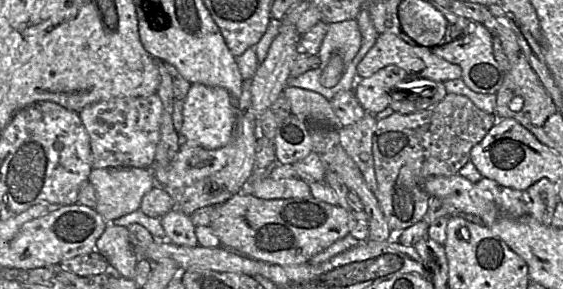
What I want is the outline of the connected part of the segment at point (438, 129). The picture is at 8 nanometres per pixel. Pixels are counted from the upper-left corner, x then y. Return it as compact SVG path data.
M446 94L436 105L426 110L404 115L394 111L392 115L377 121L373 135L377 190L374 193L391 231L403 231L424 219L431 197L423 189L423 182L431 176L450 177L470 161L472 148L481 142L498 118L479 109L469 98L459 94Z

